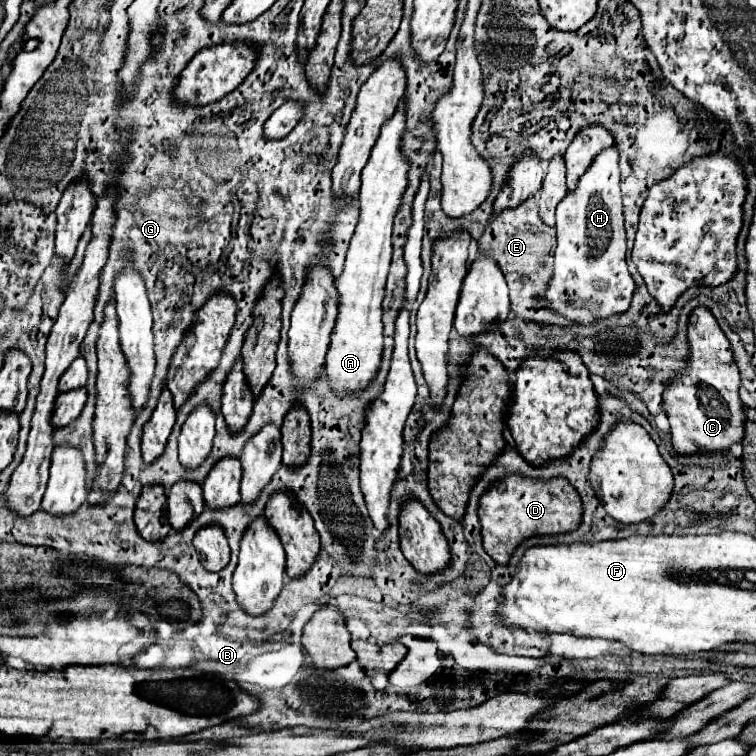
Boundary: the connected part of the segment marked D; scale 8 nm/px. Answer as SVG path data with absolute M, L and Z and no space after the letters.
M508 473L484 491L478 507L484 549L500 565L508 563L508 557L520 541L534 535L568 533L578 527L580 517L582 503L578 491L570 485L570 481L566 481L566 477L532 479L518 473Z

